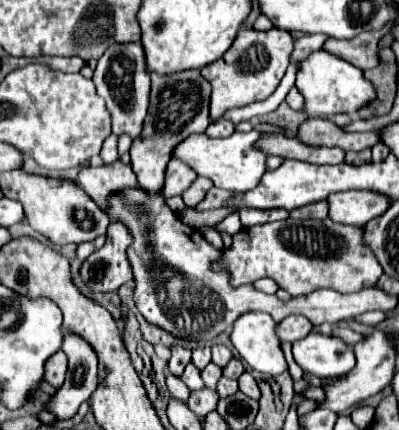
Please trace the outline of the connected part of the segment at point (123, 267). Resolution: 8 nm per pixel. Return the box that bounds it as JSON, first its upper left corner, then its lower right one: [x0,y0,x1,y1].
[81,223,133,291]

